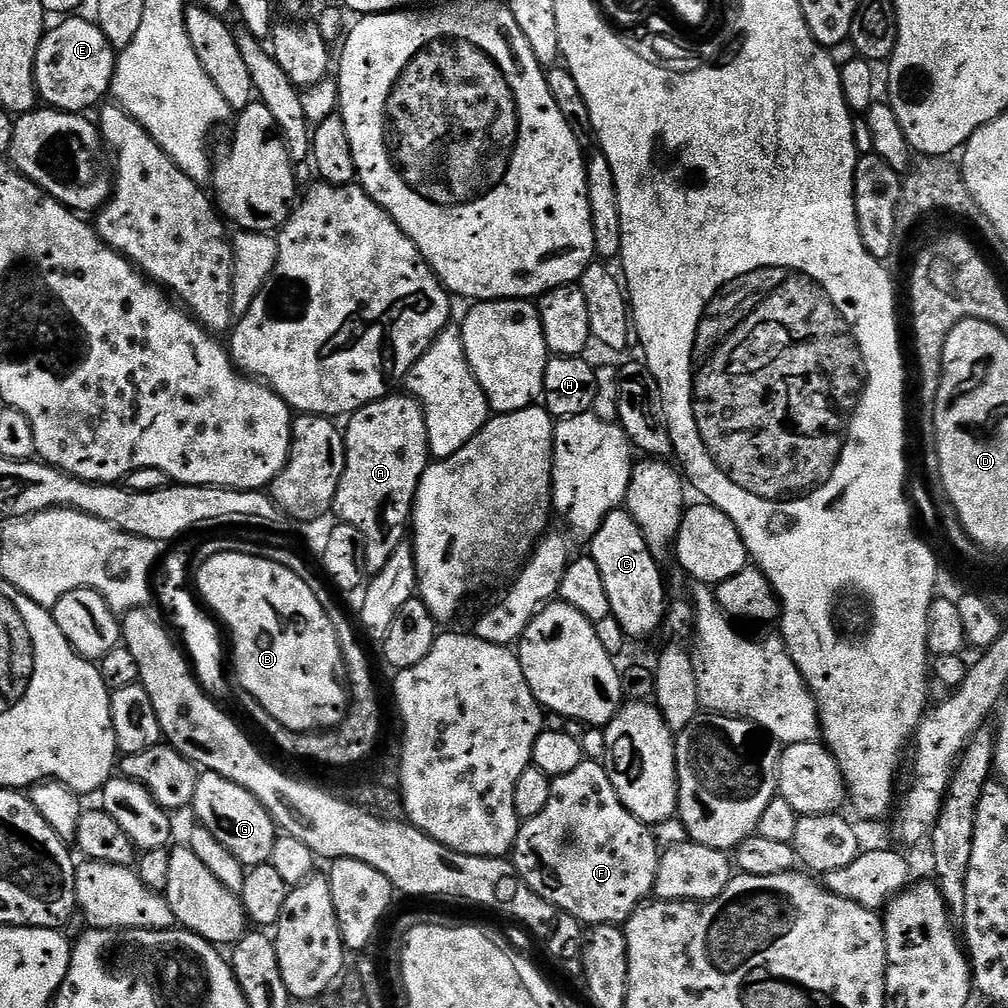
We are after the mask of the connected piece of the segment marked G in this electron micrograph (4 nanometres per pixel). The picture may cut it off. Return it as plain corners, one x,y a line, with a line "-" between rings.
201,771
198,778
198,790
194,790
190,808
191,811
196,811
196,816
200,819
197,820
199,827
210,830
210,834
214,834
214,838
218,838
218,842
222,842
222,846
226,846
226,850
230,850
230,854
234,854
234,858
238,858
238,862
242,862
245,869
257,868
259,864
271,861
274,854
274,842
278,835
276,822
266,810
266,806
262,806
262,802
254,798
254,794
250,794
250,790
222,778
222,774

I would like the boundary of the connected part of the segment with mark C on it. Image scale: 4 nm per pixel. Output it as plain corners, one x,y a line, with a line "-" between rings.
626,510
611,512
606,522
602,522
602,526
598,526
598,530
591,536
590,544
590,555
594,562
598,562
598,570
602,570
602,582
606,586
606,594
610,597
611,616
618,622
618,626
622,626
625,637
632,639
633,636
634,639
640,640
643,636
654,635
663,626
664,616
666,620
669,615
670,599
668,600
668,592
664,589
661,565
654,558
654,554
650,554
650,546
646,544
638,522
634,522
634,518

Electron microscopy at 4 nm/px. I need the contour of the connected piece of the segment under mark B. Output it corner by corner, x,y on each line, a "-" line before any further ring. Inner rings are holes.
248,550
219,552
214,554
214,558
203,561
199,568
194,576
199,599
215,613
226,632
228,627
232,635
233,652
231,648
230,656
236,659
239,687
250,693
274,719
282,722
282,726
295,732
327,732
341,727
350,707
344,651
340,649
338,634
327,610
322,602
318,602
308,583
286,566
254,556

